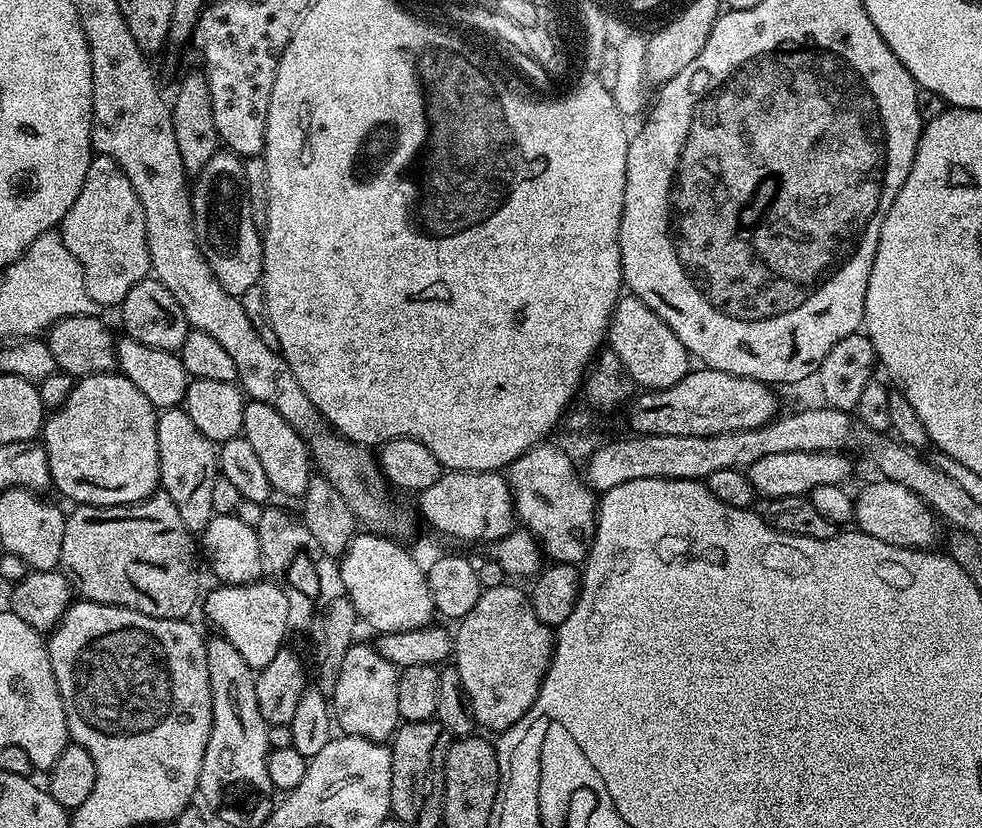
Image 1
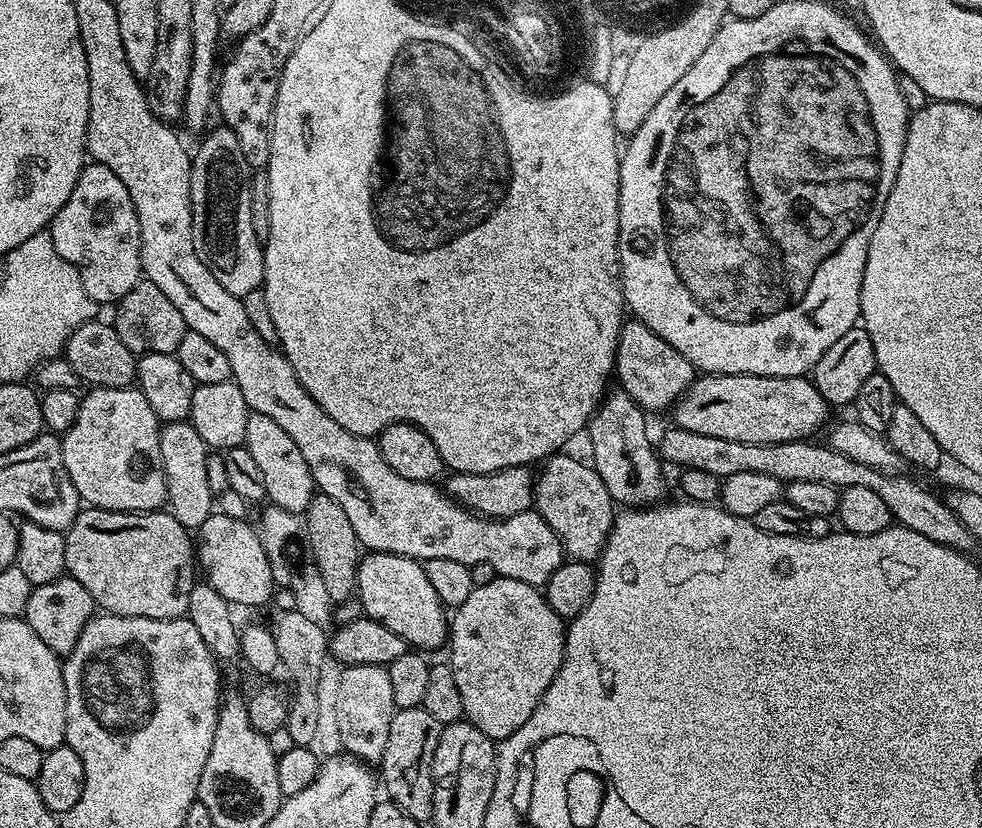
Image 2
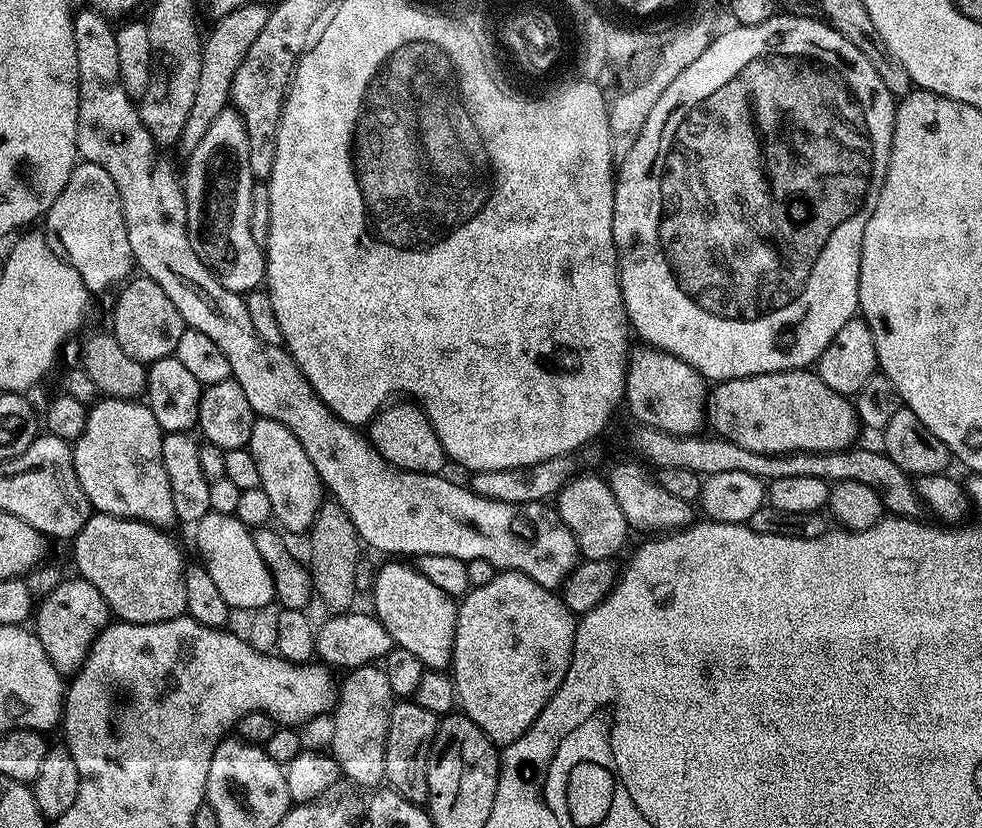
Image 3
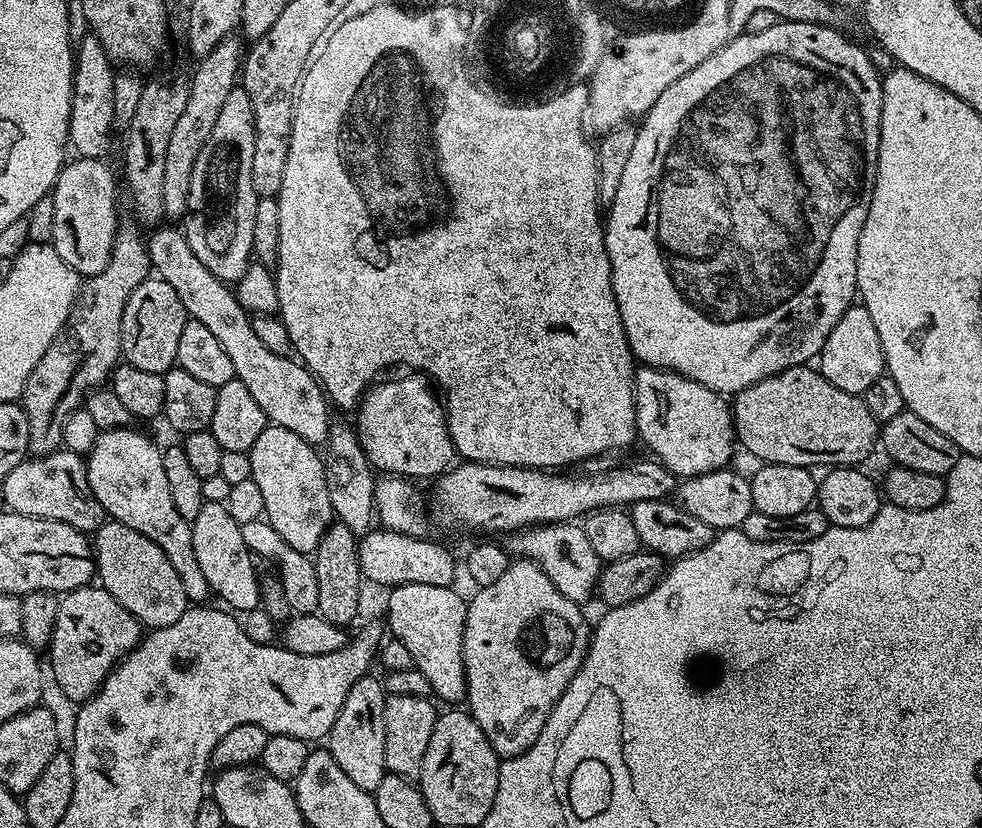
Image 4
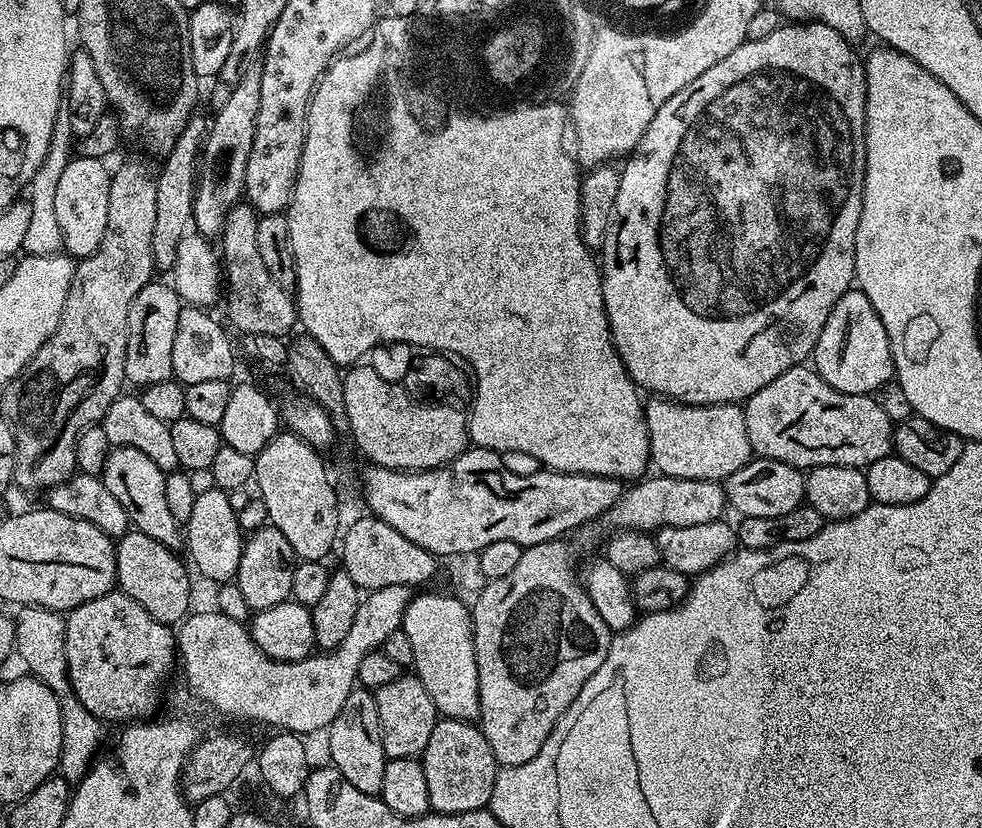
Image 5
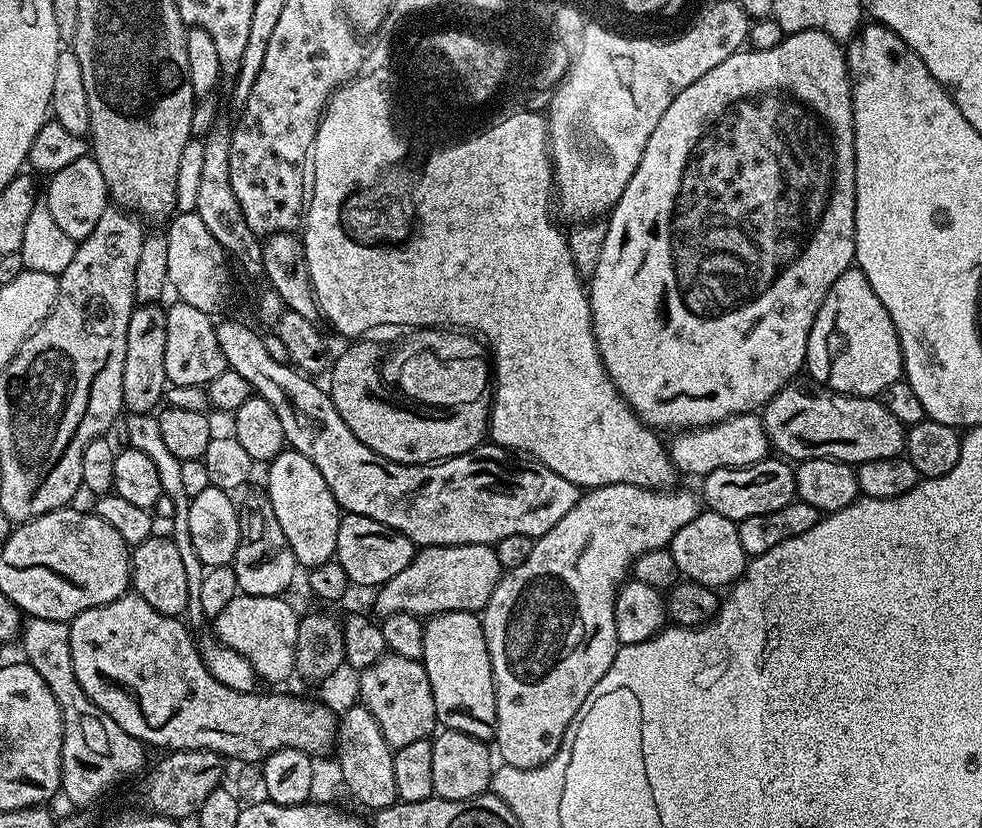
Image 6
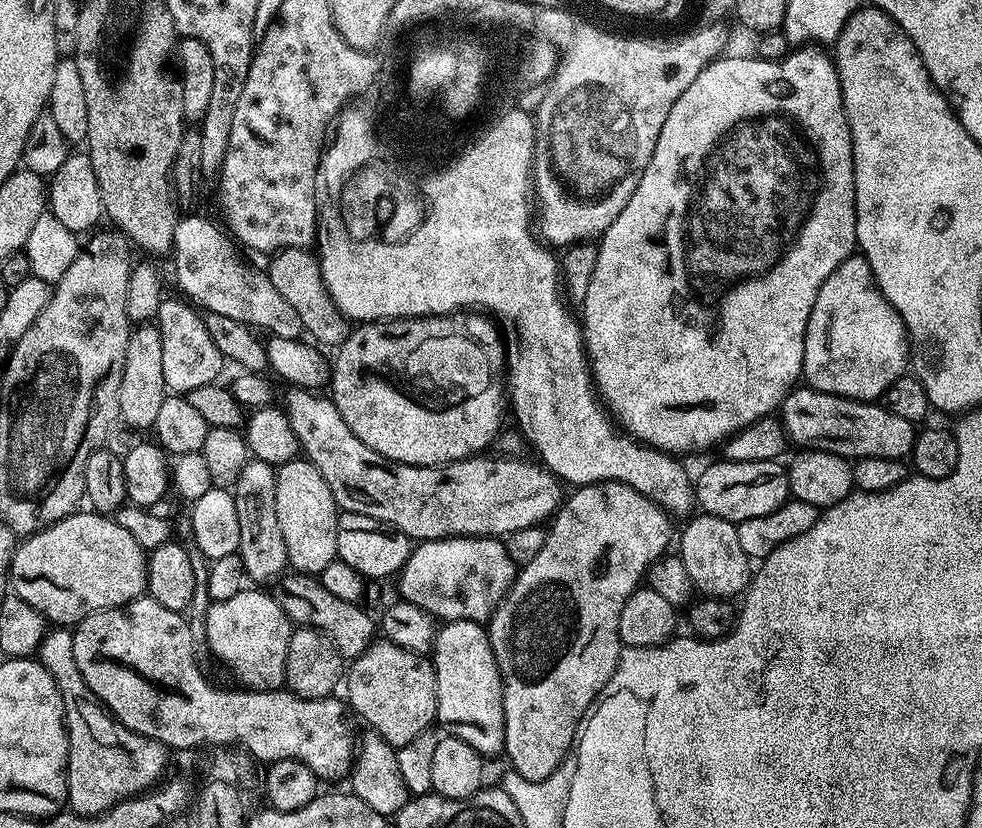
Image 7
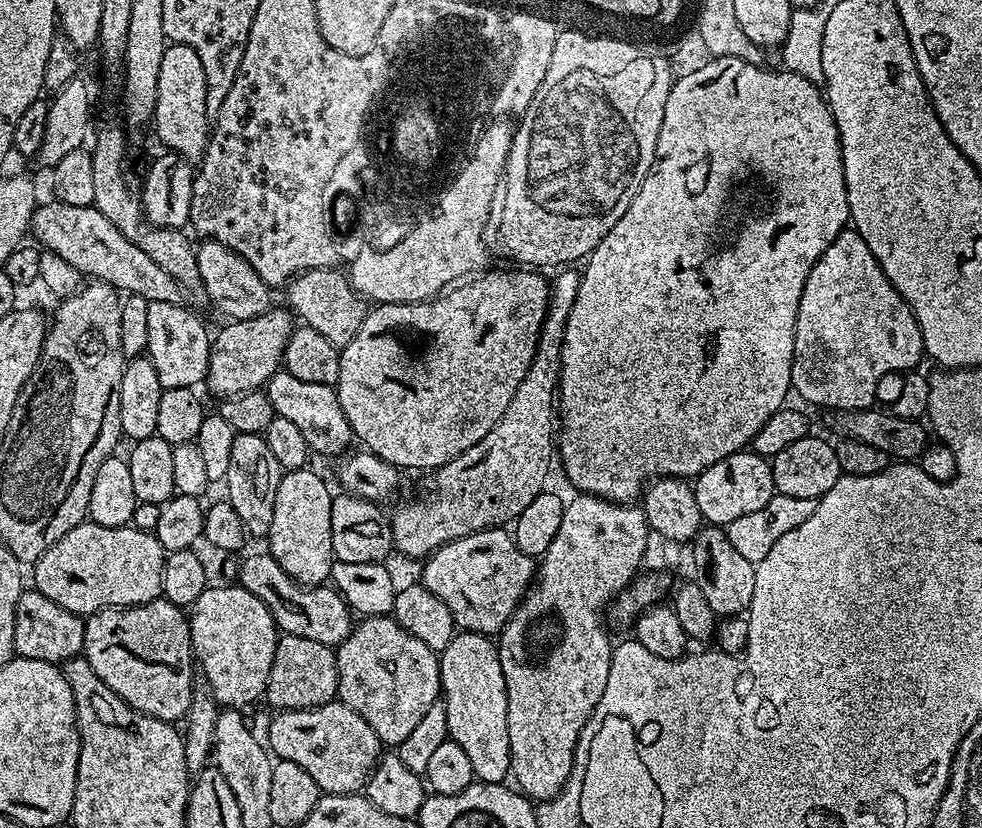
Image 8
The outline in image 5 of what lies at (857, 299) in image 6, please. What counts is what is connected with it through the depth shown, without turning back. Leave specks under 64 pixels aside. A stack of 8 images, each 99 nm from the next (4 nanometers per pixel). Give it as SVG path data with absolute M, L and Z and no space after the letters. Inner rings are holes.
M850 290L838 298L834 310L830 310L830 318L826 318L826 326L822 326L822 334L816 343L810 357L811 363L819 376L824 379L834 390L846 394L866 396L874 394L887 380L893 379L892 351L890 338L886 338L886 326L882 326L882 318L878 318L878 310L870 306L870 298L859 290Z

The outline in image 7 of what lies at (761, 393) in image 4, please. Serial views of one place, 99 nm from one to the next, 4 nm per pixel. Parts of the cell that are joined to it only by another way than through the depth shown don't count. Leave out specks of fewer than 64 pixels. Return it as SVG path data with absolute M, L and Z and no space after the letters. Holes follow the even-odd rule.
M797 386L788 393L782 405L783 412L784 429L797 449L838 454L849 462L862 458L904 460L911 457L918 431L913 421L890 414L883 403L851 400L807 386Z

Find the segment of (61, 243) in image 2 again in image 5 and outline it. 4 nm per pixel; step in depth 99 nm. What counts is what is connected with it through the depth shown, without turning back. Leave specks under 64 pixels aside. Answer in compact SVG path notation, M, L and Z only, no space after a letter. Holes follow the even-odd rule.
M77 155L66 166L55 191L55 217L64 235L63 251L73 258L94 254L106 234L106 214L110 207L110 168L103 159Z

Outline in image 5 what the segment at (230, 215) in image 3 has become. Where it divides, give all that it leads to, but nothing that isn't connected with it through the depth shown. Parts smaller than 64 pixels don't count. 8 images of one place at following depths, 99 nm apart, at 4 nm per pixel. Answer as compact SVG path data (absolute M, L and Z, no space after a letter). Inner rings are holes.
M256 63L246 70L242 82L234 90L221 109L210 120L208 135L202 145L196 177L196 197L192 207L195 231L207 238L216 238L228 223L228 212L241 203L246 178L246 158L250 158L250 146L254 146L254 130L258 122L258 101L262 98L262 70Z

